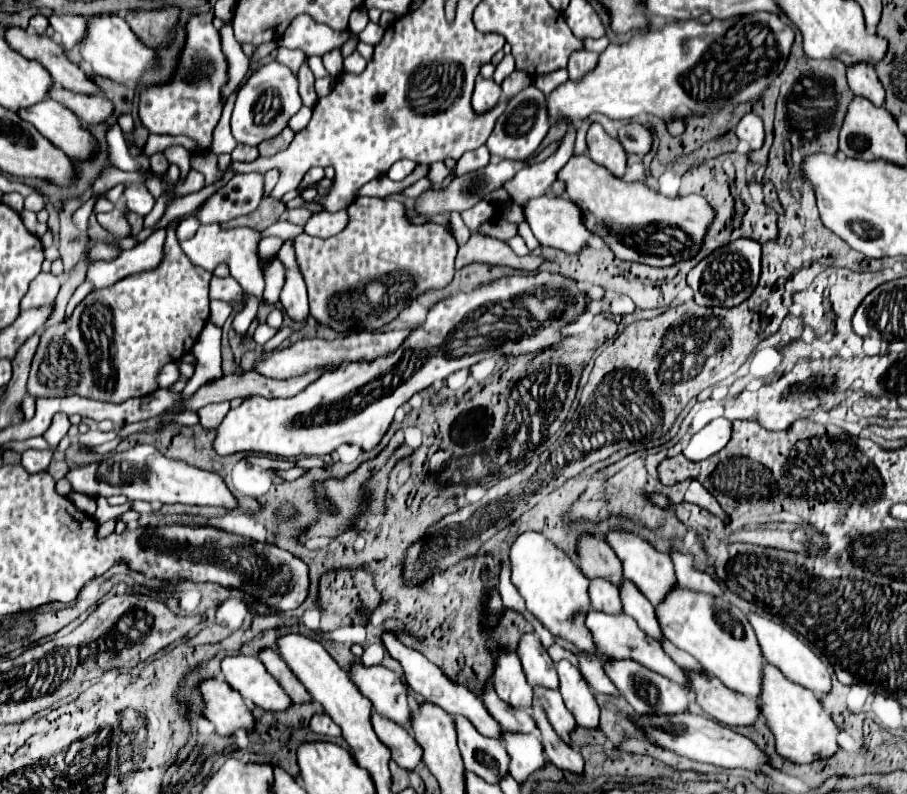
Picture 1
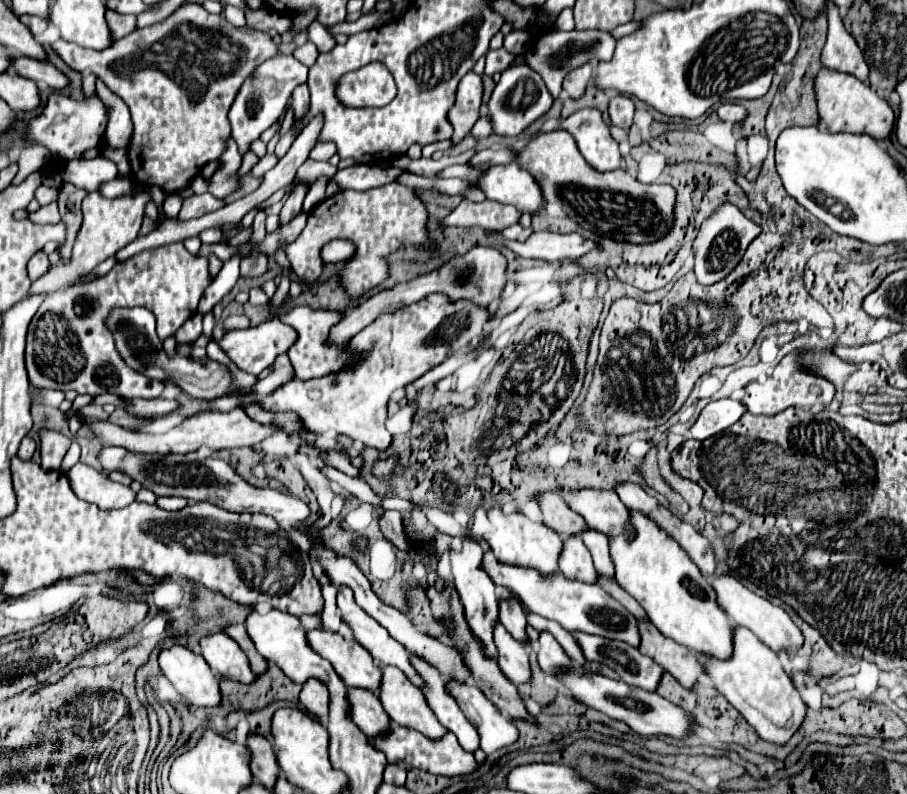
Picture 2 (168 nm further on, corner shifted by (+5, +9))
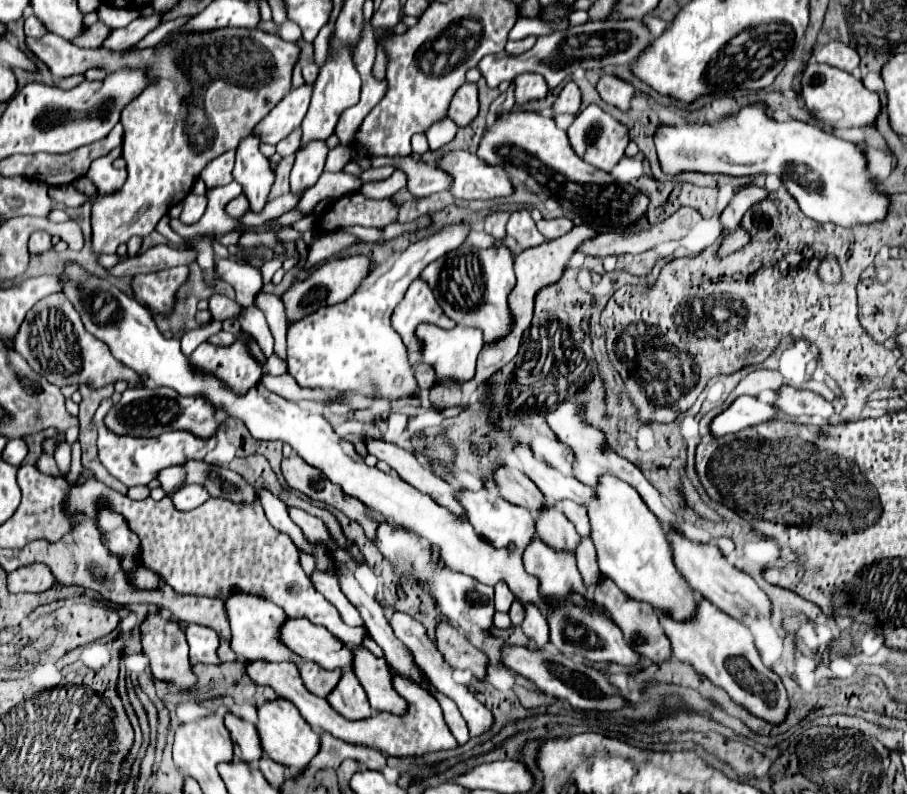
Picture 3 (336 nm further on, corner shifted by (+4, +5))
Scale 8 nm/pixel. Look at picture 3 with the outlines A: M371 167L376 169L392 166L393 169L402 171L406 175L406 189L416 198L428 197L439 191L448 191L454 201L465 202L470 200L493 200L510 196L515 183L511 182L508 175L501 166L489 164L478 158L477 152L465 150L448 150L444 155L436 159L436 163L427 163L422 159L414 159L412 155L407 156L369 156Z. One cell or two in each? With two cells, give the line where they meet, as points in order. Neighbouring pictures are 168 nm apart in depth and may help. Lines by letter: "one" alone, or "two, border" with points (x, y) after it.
A: two, border (435, 163), (451, 179), (448, 190)

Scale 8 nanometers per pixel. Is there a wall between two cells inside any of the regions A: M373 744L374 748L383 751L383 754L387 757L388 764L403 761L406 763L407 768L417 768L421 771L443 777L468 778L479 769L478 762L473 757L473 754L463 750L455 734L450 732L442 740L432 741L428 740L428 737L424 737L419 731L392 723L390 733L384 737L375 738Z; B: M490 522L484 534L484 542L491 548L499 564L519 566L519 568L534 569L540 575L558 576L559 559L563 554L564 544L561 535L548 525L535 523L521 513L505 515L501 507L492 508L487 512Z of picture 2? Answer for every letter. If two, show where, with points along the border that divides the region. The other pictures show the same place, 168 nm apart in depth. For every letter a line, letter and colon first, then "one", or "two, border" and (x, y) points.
A: one
B: one

